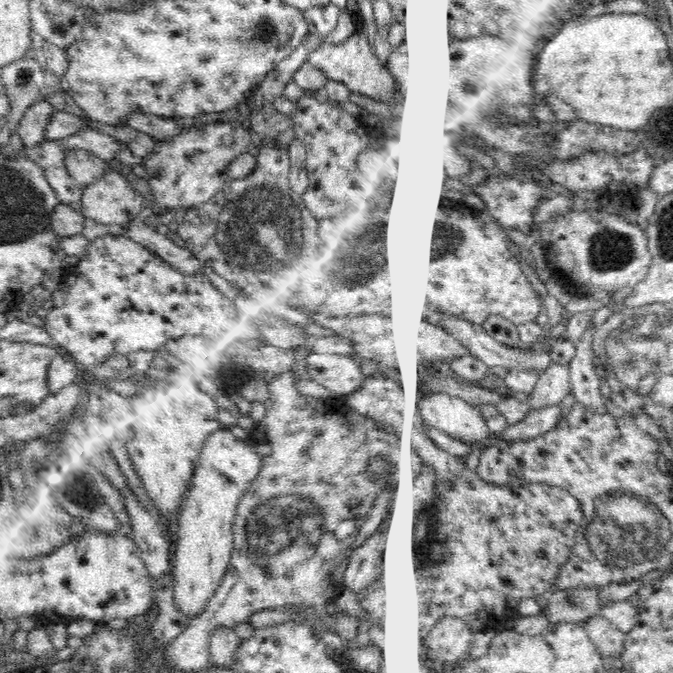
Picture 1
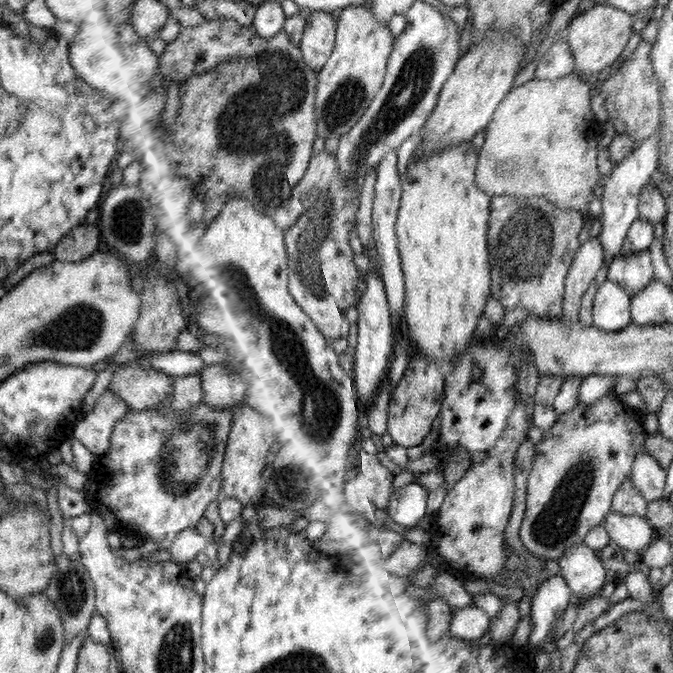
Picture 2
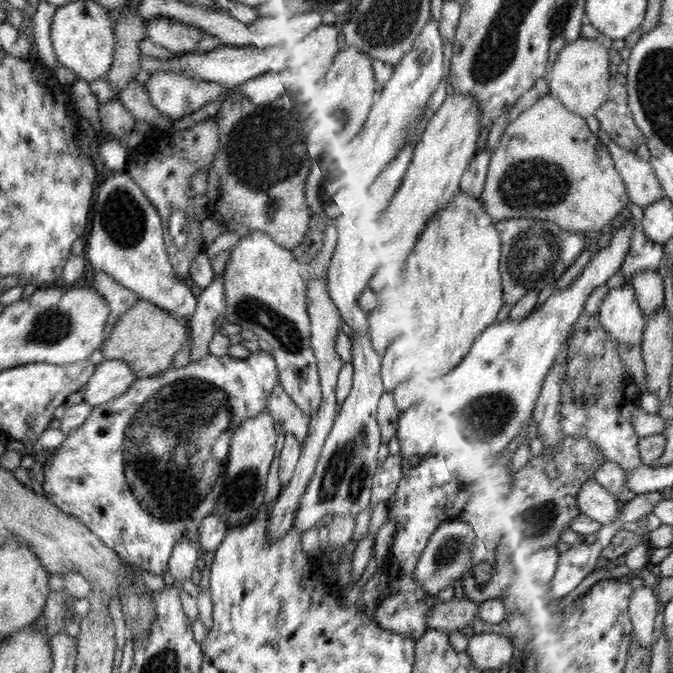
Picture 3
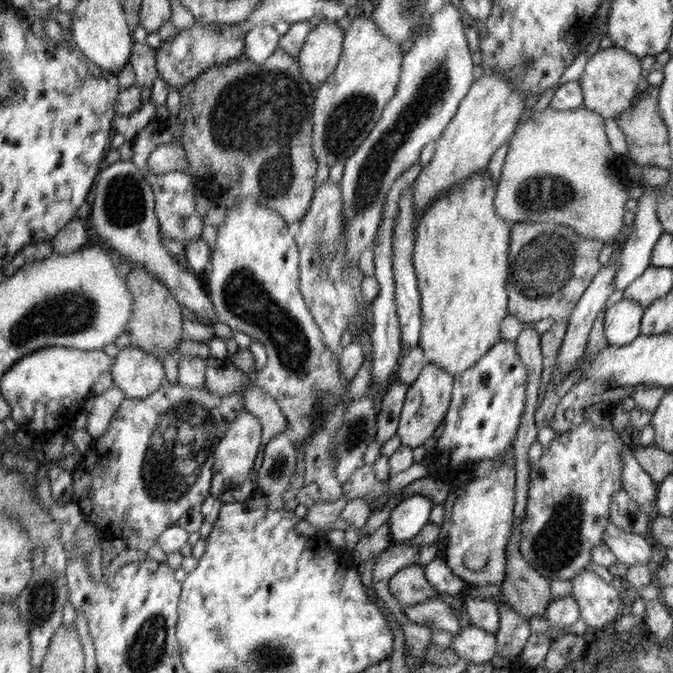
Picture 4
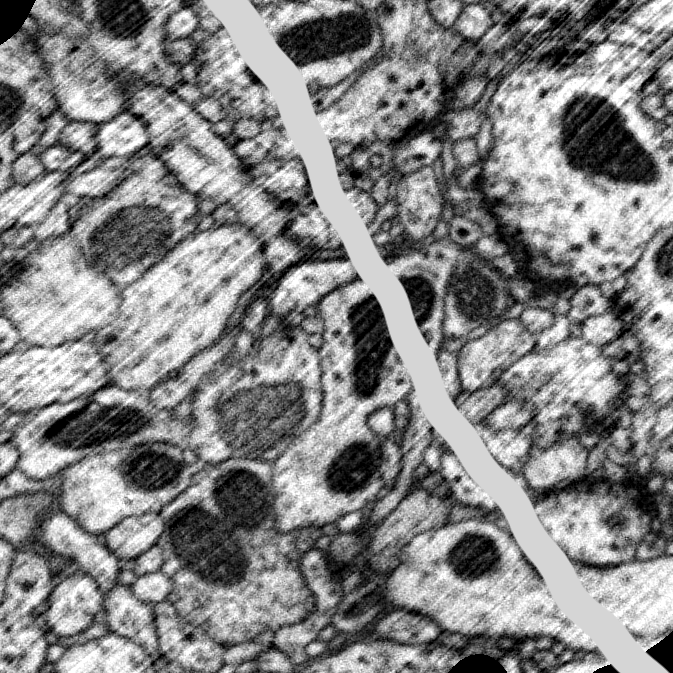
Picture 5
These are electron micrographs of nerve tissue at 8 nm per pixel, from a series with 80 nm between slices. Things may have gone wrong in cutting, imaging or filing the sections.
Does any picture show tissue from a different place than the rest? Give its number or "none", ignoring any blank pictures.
1

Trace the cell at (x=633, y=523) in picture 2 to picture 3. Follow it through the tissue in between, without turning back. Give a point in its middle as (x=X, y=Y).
(x=595, y=501)

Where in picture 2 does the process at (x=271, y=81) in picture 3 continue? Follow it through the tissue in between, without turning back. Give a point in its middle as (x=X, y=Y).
(x=269, y=19)

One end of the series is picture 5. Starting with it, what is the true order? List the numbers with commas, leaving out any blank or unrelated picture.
5, 2, 4, 3

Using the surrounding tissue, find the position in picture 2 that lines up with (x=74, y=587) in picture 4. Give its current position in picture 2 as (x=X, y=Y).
(x=98, y=592)

